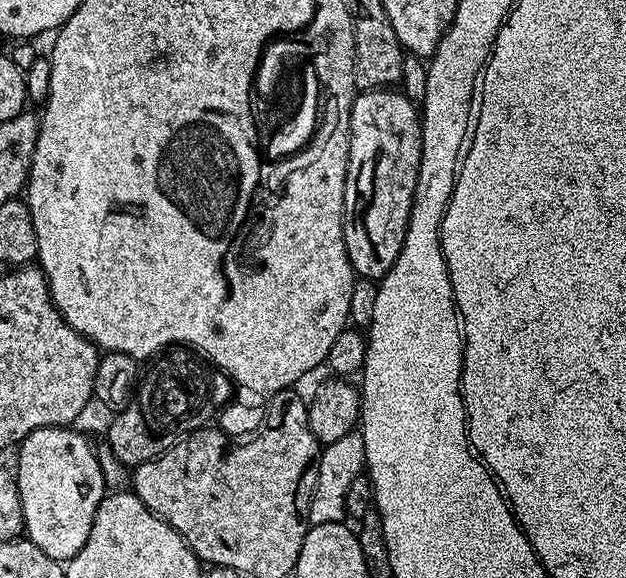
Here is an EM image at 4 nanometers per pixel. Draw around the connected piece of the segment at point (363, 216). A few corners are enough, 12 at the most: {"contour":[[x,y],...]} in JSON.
{"contour":[[400,89],[352,103],[344,240],[361,280],[404,244],[422,157]]}

